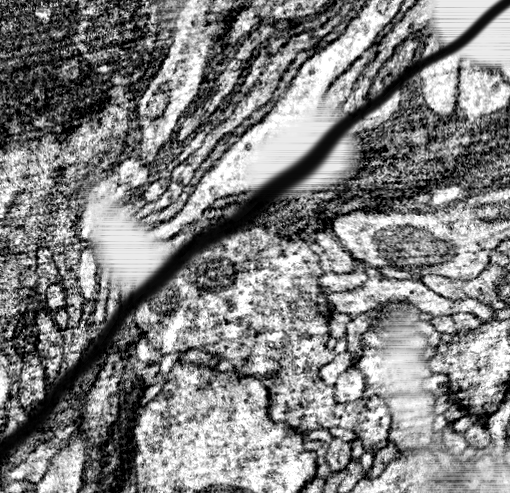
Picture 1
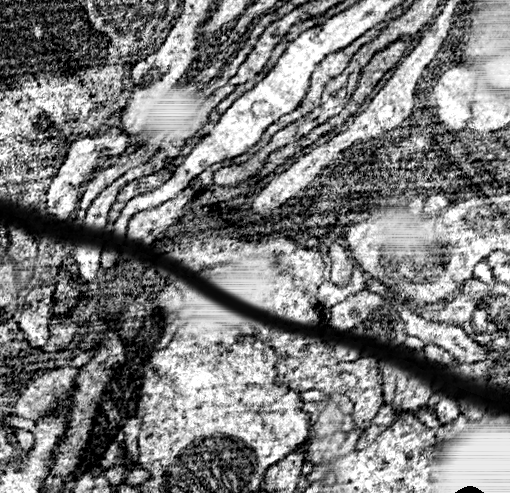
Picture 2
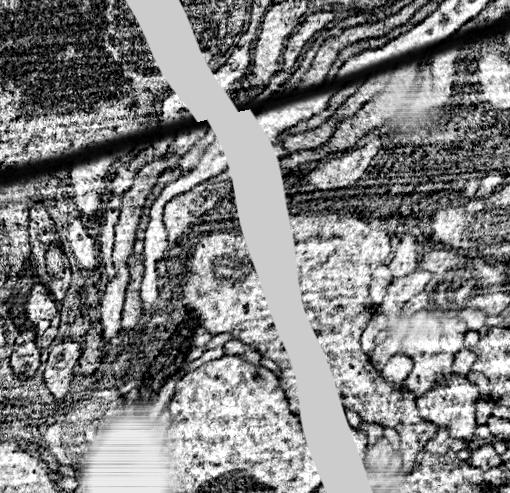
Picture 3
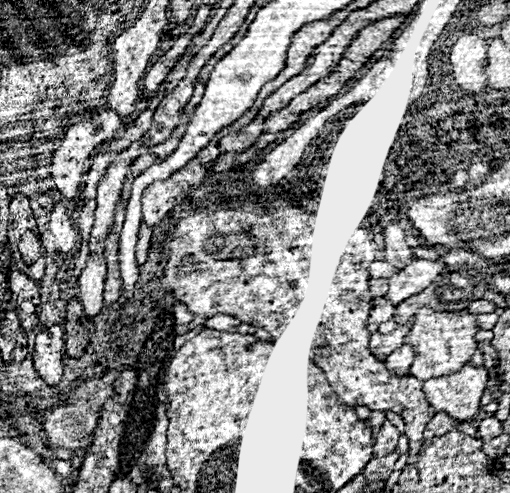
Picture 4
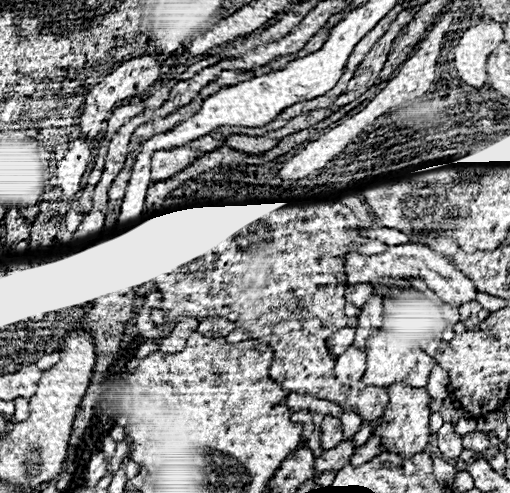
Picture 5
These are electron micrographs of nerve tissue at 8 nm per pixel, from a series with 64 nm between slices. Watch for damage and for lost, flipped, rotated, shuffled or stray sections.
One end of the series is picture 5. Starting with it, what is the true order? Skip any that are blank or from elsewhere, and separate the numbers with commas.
5, 1, 2, 4, 3

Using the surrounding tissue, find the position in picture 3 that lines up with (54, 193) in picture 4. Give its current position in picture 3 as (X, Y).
(74, 198)

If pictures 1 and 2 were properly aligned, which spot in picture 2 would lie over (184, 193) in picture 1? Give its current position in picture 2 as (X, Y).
(172, 160)

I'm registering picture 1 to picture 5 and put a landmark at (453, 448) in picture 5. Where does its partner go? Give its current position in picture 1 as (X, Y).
(458, 443)

